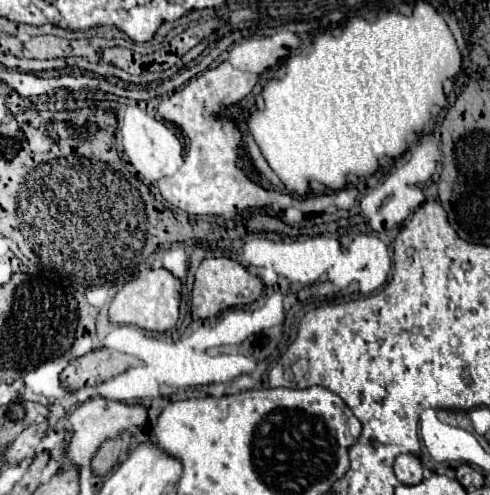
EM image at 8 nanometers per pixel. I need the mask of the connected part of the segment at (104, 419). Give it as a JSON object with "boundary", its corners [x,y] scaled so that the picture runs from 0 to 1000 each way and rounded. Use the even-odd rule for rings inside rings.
{"boundary":[[[190,802],[178,806],[173,814],[165,814],[141,842],[145,851],[145,887],[133,899],[133,923],[149,931],[149,939],[157,939],[157,947],[173,943],[186,935],[190,919],[198,915],[198,907],[218,891],[218,887],[235,887],[243,883],[251,871],[267,867],[267,863],[288,863],[300,855],[300,826],[288,818],[255,818],[255,814],[239,814],[239,810],[214,810],[210,802]]]}

